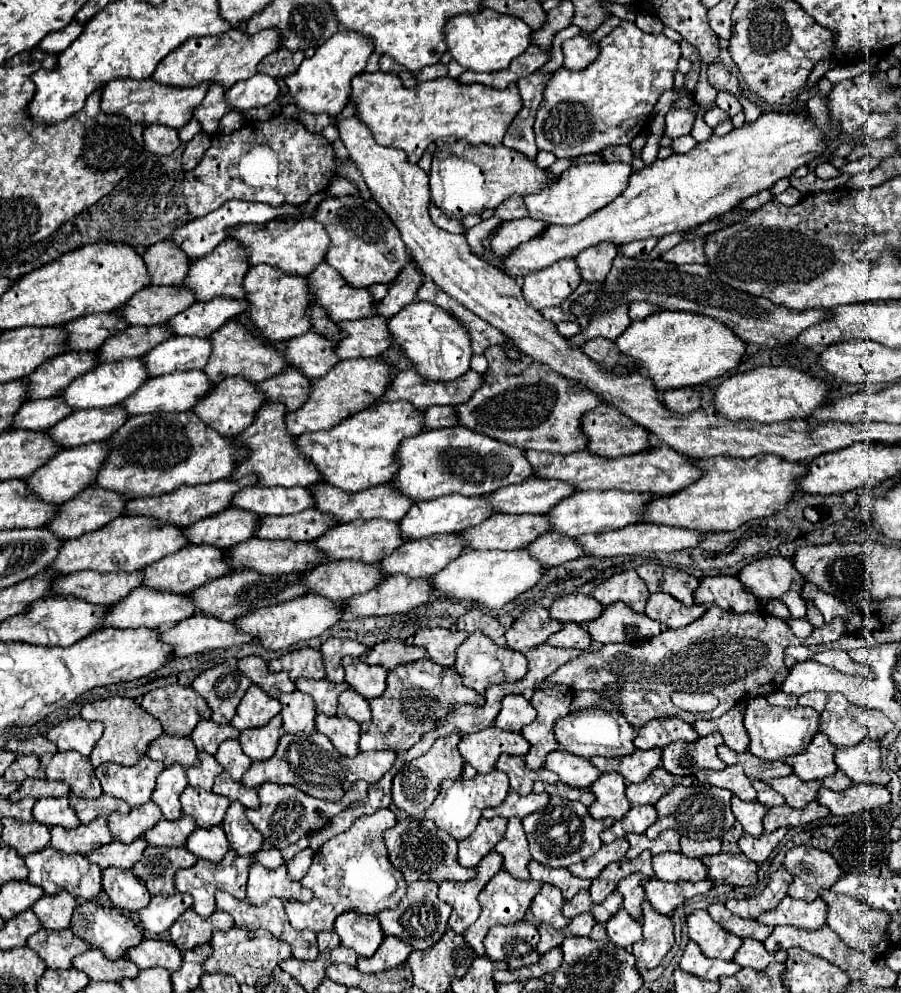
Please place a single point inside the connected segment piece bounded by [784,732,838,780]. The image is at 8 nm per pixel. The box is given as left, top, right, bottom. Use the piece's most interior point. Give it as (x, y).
(817, 761)

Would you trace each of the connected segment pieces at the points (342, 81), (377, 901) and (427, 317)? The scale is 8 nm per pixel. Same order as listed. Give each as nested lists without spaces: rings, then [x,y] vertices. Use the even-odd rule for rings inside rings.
[[[348,30],[336,32],[330,40],[326,40],[326,42],[316,50],[316,54],[314,54],[312,58],[306,58],[306,60],[300,64],[300,68],[298,68],[296,74],[292,74],[292,76],[286,78],[286,86],[290,88],[290,94],[294,96],[296,106],[298,106],[300,110],[306,110],[306,112],[312,112],[312,114],[322,114],[322,112],[326,112],[328,116],[338,116],[338,114],[342,112],[342,108],[348,104],[348,98],[350,98],[350,92],[352,92],[350,80],[352,80],[356,74],[364,72],[366,60],[368,60],[370,54],[372,54],[372,40],[368,40],[368,36],[360,36],[360,32],[348,32]]]
[[[382,808],[372,816],[360,816],[348,832],[342,832],[328,840],[320,852],[314,854],[314,862],[306,876],[300,880],[302,886],[314,892],[312,902],[302,904],[288,900],[284,904],[286,916],[294,930],[332,930],[336,916],[356,910],[358,914],[378,914],[386,908],[396,908],[406,892],[406,880],[390,860],[382,840],[382,832],[396,824],[392,810]]]
[[[412,302],[402,312],[388,320],[392,338],[400,344],[402,354],[414,362],[414,368],[428,380],[456,380],[470,370],[470,334],[468,330],[446,310],[440,310],[432,302]]]

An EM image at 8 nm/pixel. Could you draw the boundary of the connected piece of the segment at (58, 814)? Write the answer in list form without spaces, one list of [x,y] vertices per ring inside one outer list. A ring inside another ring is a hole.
[[[40,798],[34,804],[34,820],[46,826],[76,828],[80,824],[74,808],[70,808],[68,798]]]

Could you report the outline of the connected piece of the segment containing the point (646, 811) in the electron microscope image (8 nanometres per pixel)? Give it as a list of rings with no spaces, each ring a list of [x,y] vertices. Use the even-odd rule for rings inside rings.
[[[634,806],[626,812],[626,816],[620,820],[624,832],[646,832],[646,828],[650,824],[654,824],[656,820],[656,808],[654,806]]]

